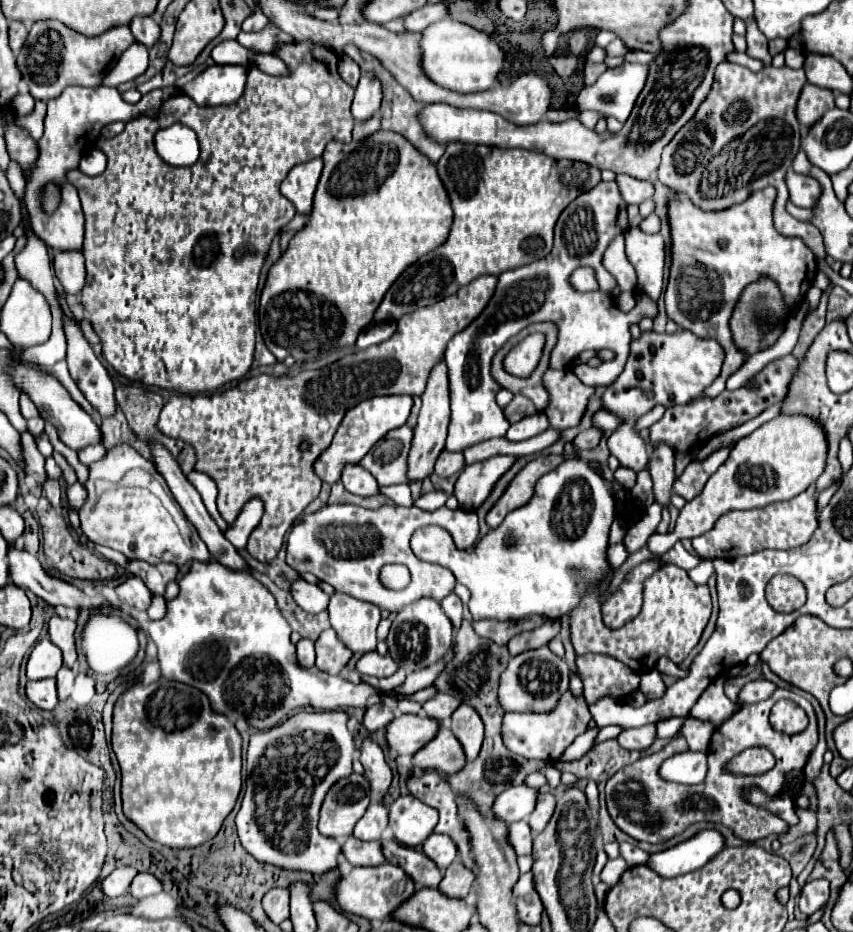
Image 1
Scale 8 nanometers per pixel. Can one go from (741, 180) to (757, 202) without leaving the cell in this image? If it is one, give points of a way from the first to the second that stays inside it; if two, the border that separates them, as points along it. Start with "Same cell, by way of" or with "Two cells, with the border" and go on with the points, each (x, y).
Two cells, with the border (735, 205), (742, 203), (742, 201), (748, 199), (748, 197), (752, 195), (752, 193), (759, 191), (761, 188), (766, 188), (770, 186)

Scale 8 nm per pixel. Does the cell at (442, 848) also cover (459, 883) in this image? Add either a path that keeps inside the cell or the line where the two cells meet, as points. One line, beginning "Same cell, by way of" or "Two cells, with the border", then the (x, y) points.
Two cells, with the border (443, 874), (446, 872), (446, 869), (458, 858)

